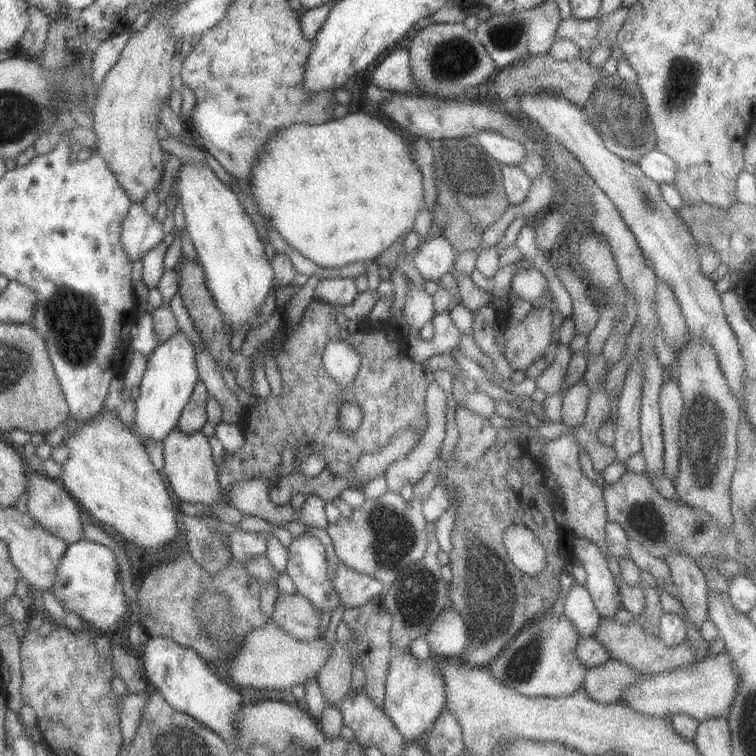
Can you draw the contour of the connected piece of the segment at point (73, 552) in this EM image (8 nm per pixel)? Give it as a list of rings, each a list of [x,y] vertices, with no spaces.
[[[81,538],[67,544],[59,558],[49,592],[63,609],[73,611],[84,624],[93,626],[99,633],[111,634],[119,620],[130,613],[129,602],[121,586],[119,566],[112,551],[98,542]]]

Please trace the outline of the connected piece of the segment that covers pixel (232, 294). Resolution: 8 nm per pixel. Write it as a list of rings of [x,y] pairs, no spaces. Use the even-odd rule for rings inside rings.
[[[181,163],[175,173],[171,191],[175,191],[177,203],[181,206],[185,230],[195,249],[198,266],[202,268],[206,292],[218,316],[233,333],[240,329],[242,324],[247,326],[247,332],[253,330],[255,327],[251,325],[257,321],[254,317],[264,304],[269,290],[274,288],[272,268],[263,251],[263,242],[259,239],[257,228],[241,207],[237,196],[205,164]]]

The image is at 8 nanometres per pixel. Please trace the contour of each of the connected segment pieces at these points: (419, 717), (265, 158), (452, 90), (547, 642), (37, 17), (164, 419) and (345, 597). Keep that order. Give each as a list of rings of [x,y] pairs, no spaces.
[[[394,651],[384,681],[383,712],[407,743],[417,742],[427,734],[445,705],[445,682],[439,676],[435,658],[417,660],[407,651]]]
[[[347,114],[337,119],[329,119],[321,124],[289,124],[287,128],[277,130],[265,144],[263,150],[259,153],[259,158],[255,160],[255,164],[251,166],[251,176],[247,180],[247,184],[254,196],[253,203],[257,206],[259,215],[263,220],[268,220],[269,224],[275,229],[285,240],[285,242],[297,250],[301,256],[309,258],[309,260],[326,272],[343,267],[351,263],[363,263],[374,261],[383,250],[393,245],[395,240],[399,240],[401,236],[412,230],[415,214],[419,212],[419,208],[424,208],[423,204],[423,184],[421,183],[421,172],[417,169],[417,165],[411,161],[409,154],[411,150],[409,144],[403,141],[403,138],[397,136],[395,132],[391,132],[389,128],[385,128],[379,120],[367,116],[367,114]]]
[[[462,22],[437,23],[420,29],[411,38],[407,52],[412,68],[413,89],[419,96],[452,100],[468,87],[482,87],[496,68],[474,35],[474,31],[468,31]]]
[[[540,614],[522,627],[485,667],[497,682],[523,696],[563,697],[582,686],[587,671],[587,666],[575,658],[579,637],[579,632],[562,615]]]
[[[27,6],[27,26],[17,42],[21,52],[29,54],[36,60],[43,50],[49,24],[50,19],[45,16],[43,10]]]
[[[179,331],[165,342],[159,343],[147,357],[147,366],[137,388],[138,394],[133,396],[134,416],[131,420],[134,424],[129,428],[143,446],[145,439],[162,441],[167,433],[176,428],[181,410],[198,381],[195,358],[193,345]]]
[[[341,563],[337,564],[330,585],[345,609],[365,604],[374,596],[383,595],[387,588],[383,582],[367,574],[357,574]]]

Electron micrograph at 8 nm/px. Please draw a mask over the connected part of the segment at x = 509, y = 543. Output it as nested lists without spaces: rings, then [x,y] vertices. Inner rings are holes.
[[[509,524],[501,535],[501,541],[509,562],[519,573],[533,577],[545,569],[545,549],[525,525]]]

